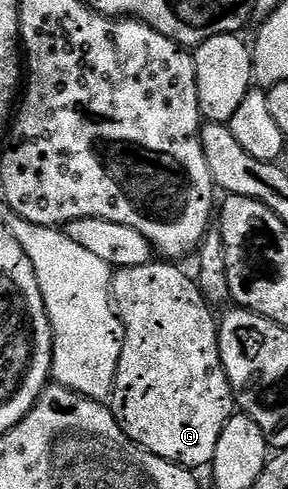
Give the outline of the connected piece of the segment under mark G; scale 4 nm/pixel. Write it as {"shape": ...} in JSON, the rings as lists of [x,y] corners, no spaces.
{"shape":[[[154,259],[151,260],[149,265],[113,270],[114,282],[110,291],[114,295],[114,304],[117,308],[118,316],[122,319],[124,343],[122,344],[122,354],[120,355],[120,363],[114,380],[114,391],[110,395],[108,405],[115,419],[120,423],[120,427],[141,449],[146,449],[152,455],[156,455],[165,461],[170,461],[173,465],[182,465],[185,469],[198,471],[201,465],[206,467],[211,464],[216,455],[217,443],[220,440],[221,433],[224,431],[226,421],[236,413],[236,406],[234,392],[230,390],[230,380],[226,378],[226,372],[222,366],[222,356],[218,350],[218,321],[216,320],[215,310],[210,302],[207,301],[206,296],[198,289],[197,280],[191,274],[189,277],[184,270],[177,269],[174,265],[177,264],[167,263],[162,259]]]}

